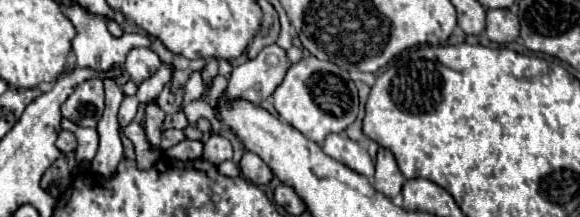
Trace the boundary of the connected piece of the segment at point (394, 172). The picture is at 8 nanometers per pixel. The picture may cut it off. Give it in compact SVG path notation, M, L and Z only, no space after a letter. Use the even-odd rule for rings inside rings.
M380 148L378 156L376 156L376 174L374 174L374 188L378 192L382 192L384 196L392 198L396 194L400 194L404 184L404 176L398 170L398 164L392 156L390 150Z

